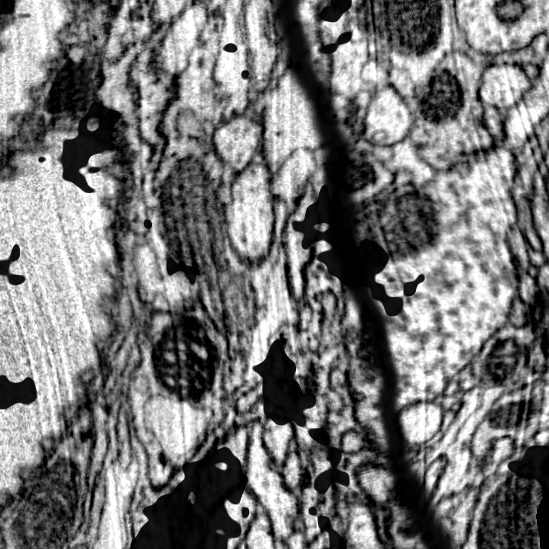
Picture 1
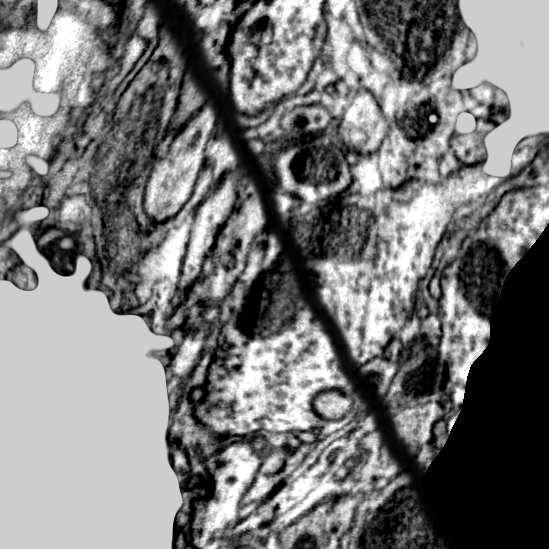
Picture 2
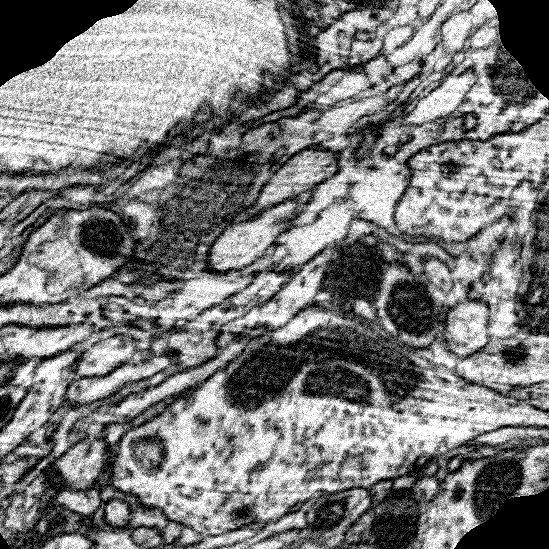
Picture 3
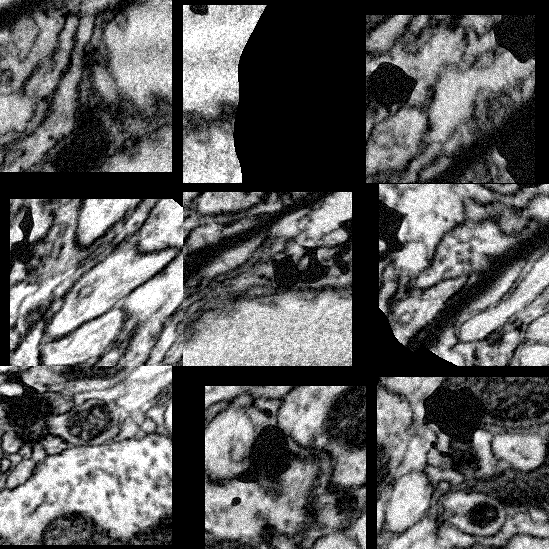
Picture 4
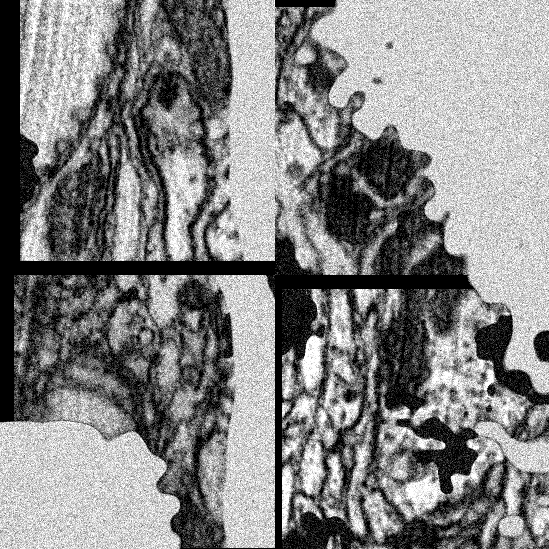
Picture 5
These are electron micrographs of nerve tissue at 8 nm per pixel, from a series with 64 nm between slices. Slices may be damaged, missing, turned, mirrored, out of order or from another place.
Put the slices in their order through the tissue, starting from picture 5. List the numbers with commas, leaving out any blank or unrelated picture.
5, 3, 2, 1, 4

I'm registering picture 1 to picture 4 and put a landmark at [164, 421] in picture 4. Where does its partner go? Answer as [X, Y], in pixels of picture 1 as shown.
[435, 400]

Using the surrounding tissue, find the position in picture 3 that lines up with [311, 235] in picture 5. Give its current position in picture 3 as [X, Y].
[307, 262]

